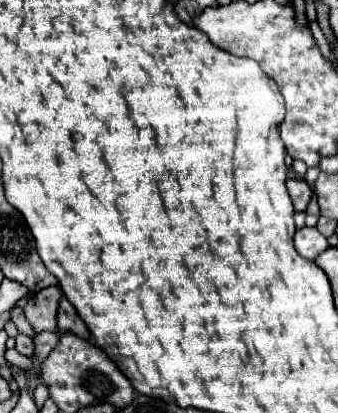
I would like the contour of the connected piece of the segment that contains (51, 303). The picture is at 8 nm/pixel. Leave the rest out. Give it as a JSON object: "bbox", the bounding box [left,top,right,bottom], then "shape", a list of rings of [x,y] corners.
{"bbox":[24,286,62,332],"shape":[[[48,286],[40,292],[34,294],[34,298],[26,304],[24,316],[32,324],[36,332],[44,330],[58,330],[56,326],[56,316],[58,316],[58,302],[62,298],[60,286]]]}

